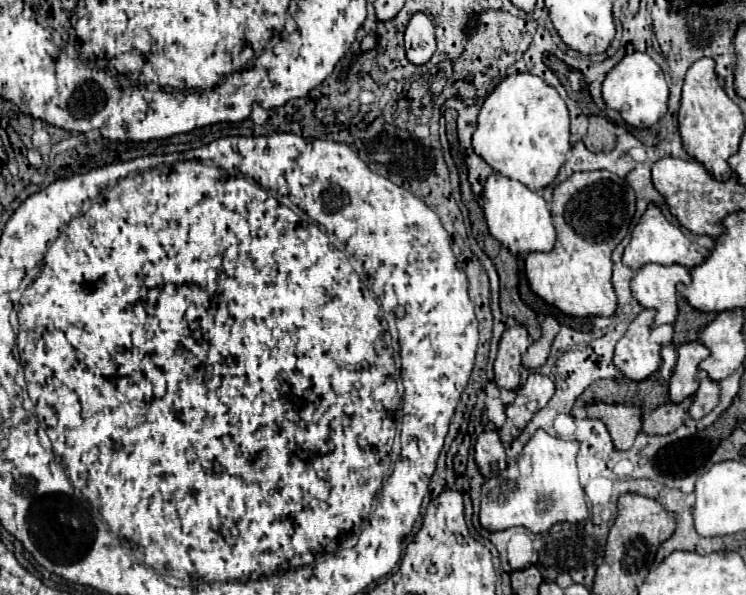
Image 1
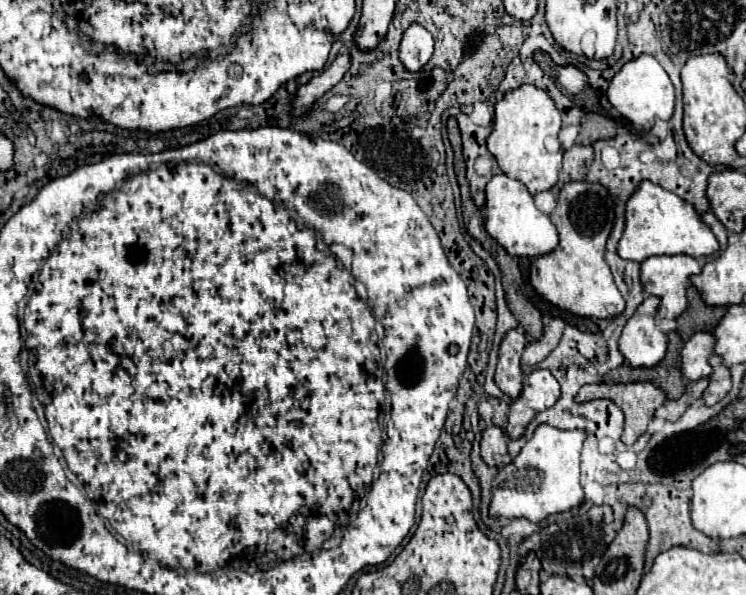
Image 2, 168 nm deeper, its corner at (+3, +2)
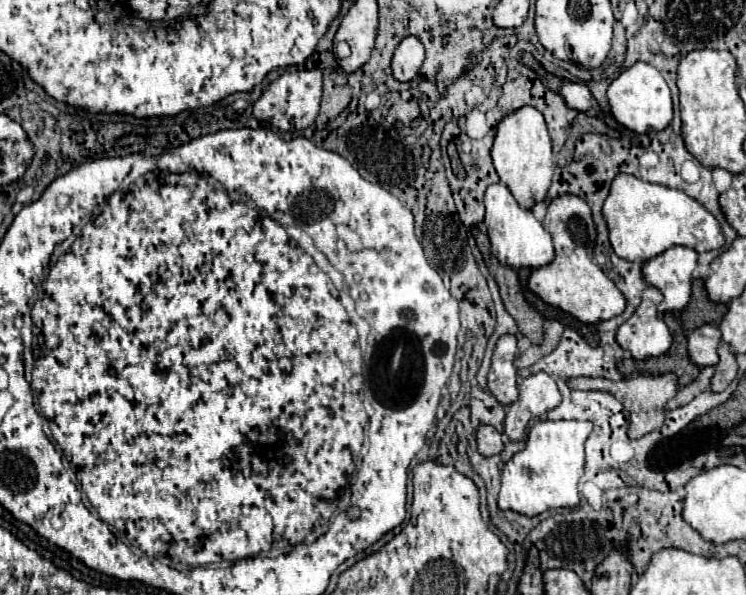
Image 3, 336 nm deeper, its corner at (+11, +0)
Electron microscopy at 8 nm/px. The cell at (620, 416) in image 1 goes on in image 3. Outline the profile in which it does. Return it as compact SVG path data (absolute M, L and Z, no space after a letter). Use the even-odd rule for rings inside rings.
M637 375L637 377L627 377L621 381L609 381L609 379L593 379L593 377L577 377L569 379L567 385L571 389L581 389L581 391L605 391L617 397L625 409L631 413L631 423L629 423L629 439L639 439L663 425L665 419L665 403L677 393L677 377L675 375Z

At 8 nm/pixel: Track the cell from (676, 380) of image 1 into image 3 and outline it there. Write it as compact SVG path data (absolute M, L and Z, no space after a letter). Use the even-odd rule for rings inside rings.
M703 325L695 329L687 339L687 353L693 365L713 367L717 365L717 345L721 343L721 333L715 325Z

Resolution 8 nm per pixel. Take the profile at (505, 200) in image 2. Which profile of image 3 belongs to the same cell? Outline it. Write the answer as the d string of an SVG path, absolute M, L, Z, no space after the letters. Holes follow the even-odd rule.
M503 183L489 185L485 191L485 227L491 239L491 253L509 267L543 267L553 259L553 241L529 209L521 209Z

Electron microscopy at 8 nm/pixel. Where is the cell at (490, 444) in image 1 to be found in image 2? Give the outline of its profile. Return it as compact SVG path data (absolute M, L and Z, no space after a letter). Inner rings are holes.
M491 425L483 431L483 439L481 439L481 457L487 465L495 465L495 457L497 455L505 455L507 453L507 435L501 427Z

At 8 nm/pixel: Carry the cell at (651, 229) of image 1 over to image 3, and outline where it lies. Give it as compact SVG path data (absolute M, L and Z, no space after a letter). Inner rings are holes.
M633 175L615 177L609 197L603 205L603 215L609 227L613 251L621 259L633 263L645 263L675 245L691 247L697 253L721 249L725 245L717 219L701 203L687 197L679 189L647 183Z

